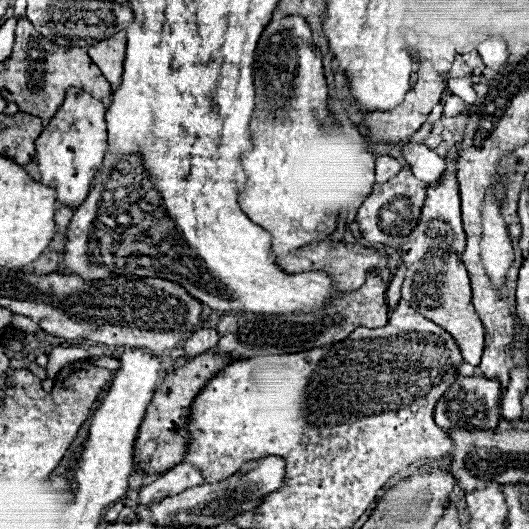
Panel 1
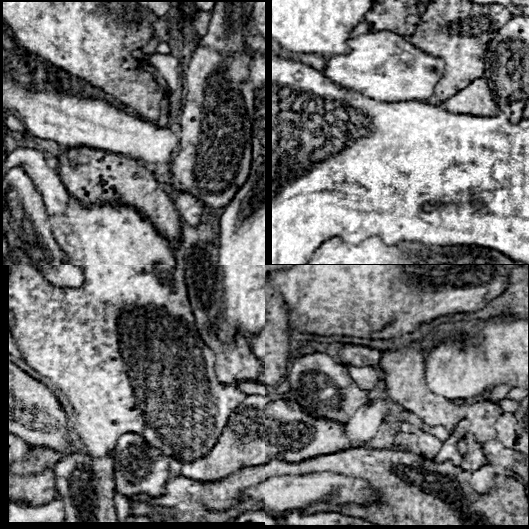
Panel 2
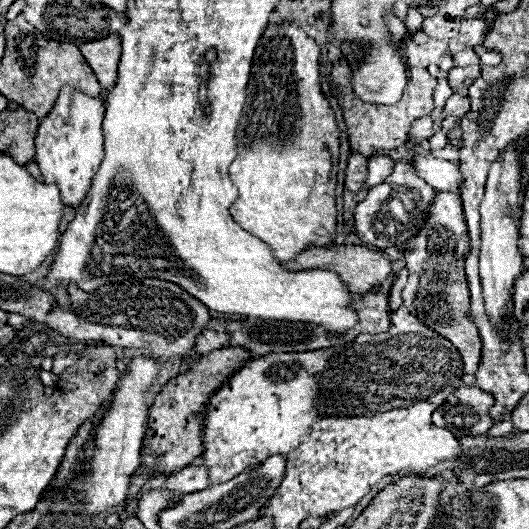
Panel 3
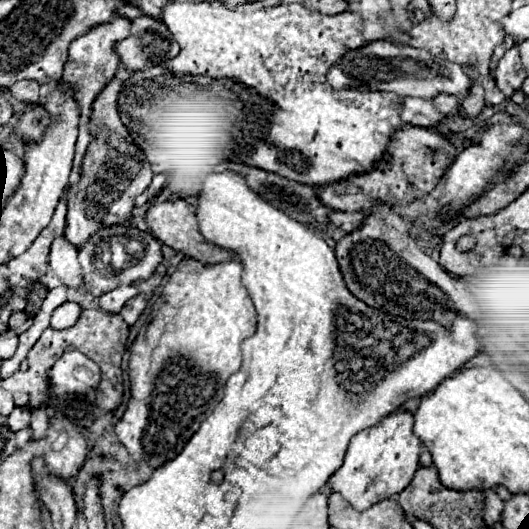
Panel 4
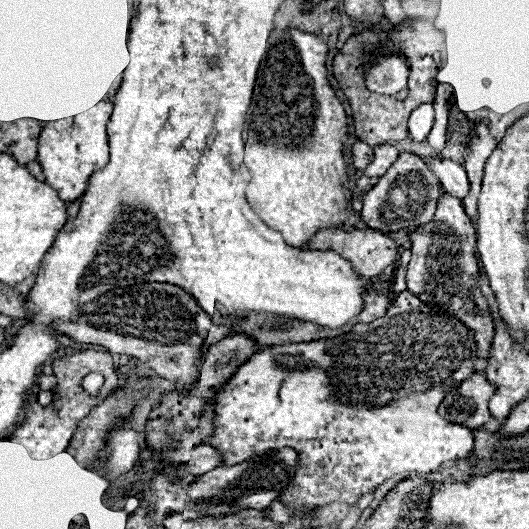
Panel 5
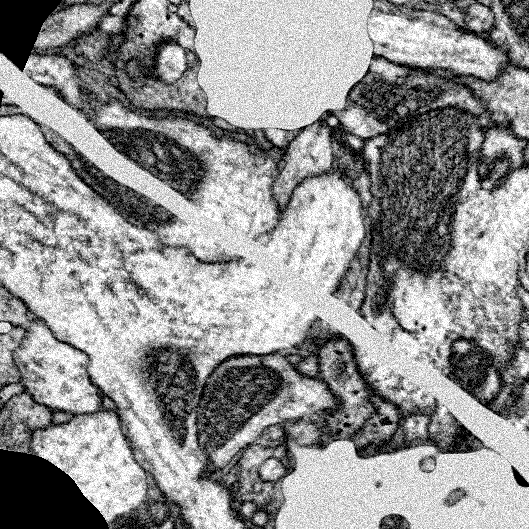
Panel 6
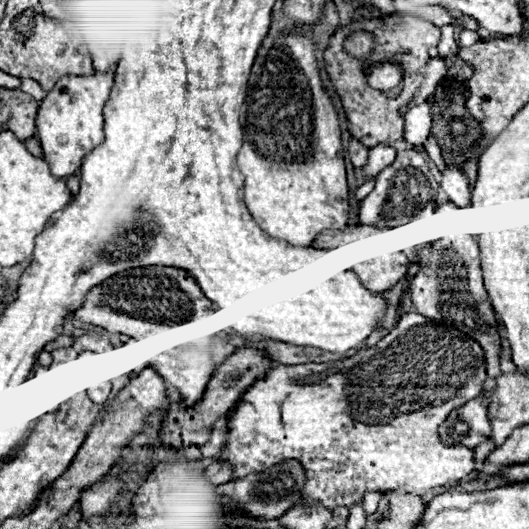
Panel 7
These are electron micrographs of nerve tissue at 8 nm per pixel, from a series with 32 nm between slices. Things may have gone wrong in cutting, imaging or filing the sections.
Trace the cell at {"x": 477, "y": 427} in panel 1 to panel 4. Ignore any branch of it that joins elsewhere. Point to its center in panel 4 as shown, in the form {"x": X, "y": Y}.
{"x": 149, "y": 42}

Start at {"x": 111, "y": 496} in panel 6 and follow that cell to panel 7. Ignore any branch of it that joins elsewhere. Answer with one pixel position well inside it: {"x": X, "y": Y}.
{"x": 1, "y": 202}

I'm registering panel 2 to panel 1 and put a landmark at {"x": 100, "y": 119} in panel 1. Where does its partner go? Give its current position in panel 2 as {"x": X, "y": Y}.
{"x": 411, "y": 93}

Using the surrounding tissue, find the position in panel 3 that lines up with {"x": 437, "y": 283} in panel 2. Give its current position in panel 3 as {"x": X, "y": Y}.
{"x": 287, "y": 91}

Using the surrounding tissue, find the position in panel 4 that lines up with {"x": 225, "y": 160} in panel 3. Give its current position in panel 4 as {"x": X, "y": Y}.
{"x": 239, "y": 378}

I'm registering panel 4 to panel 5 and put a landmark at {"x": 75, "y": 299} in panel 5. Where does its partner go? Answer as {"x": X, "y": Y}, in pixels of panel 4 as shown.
{"x": 445, "y": 325}

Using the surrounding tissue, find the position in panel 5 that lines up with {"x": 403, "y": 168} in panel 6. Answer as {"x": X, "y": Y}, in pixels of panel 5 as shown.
{"x": 409, "y": 335}

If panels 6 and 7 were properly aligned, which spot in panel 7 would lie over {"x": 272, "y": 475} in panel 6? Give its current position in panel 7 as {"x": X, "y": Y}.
{"x": 93, "y": 392}

